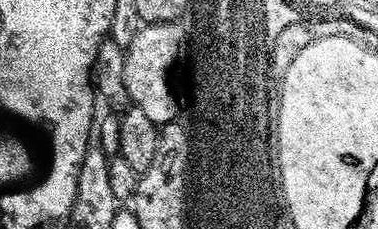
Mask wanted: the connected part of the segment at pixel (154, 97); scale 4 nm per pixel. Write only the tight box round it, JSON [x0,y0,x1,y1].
[123,23,182,126]

